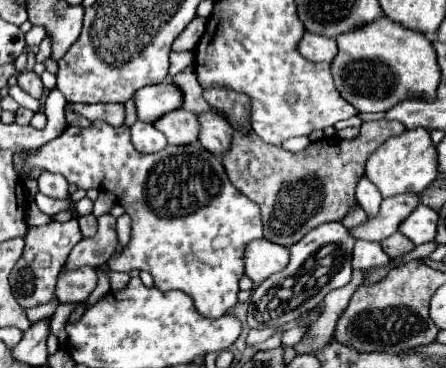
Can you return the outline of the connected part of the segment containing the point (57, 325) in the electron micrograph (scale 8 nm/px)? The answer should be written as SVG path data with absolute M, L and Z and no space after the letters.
M59 305L50 321L51 332L58 338L63 347L68 344L65 324L74 309L75 305Z

